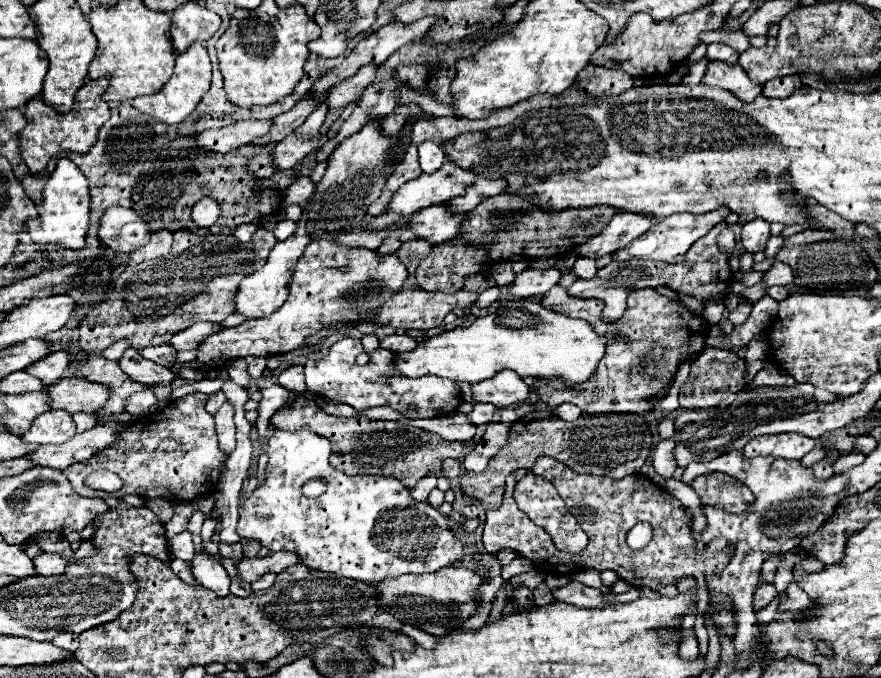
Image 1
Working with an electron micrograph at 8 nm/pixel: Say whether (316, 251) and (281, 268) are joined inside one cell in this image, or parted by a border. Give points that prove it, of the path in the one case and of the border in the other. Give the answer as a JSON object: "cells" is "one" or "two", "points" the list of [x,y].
{"cells":"two","points":[[246,319],[270,316],[285,303],[290,292],[289,287],[294,267],[301,259],[305,248],[312,241]]}

